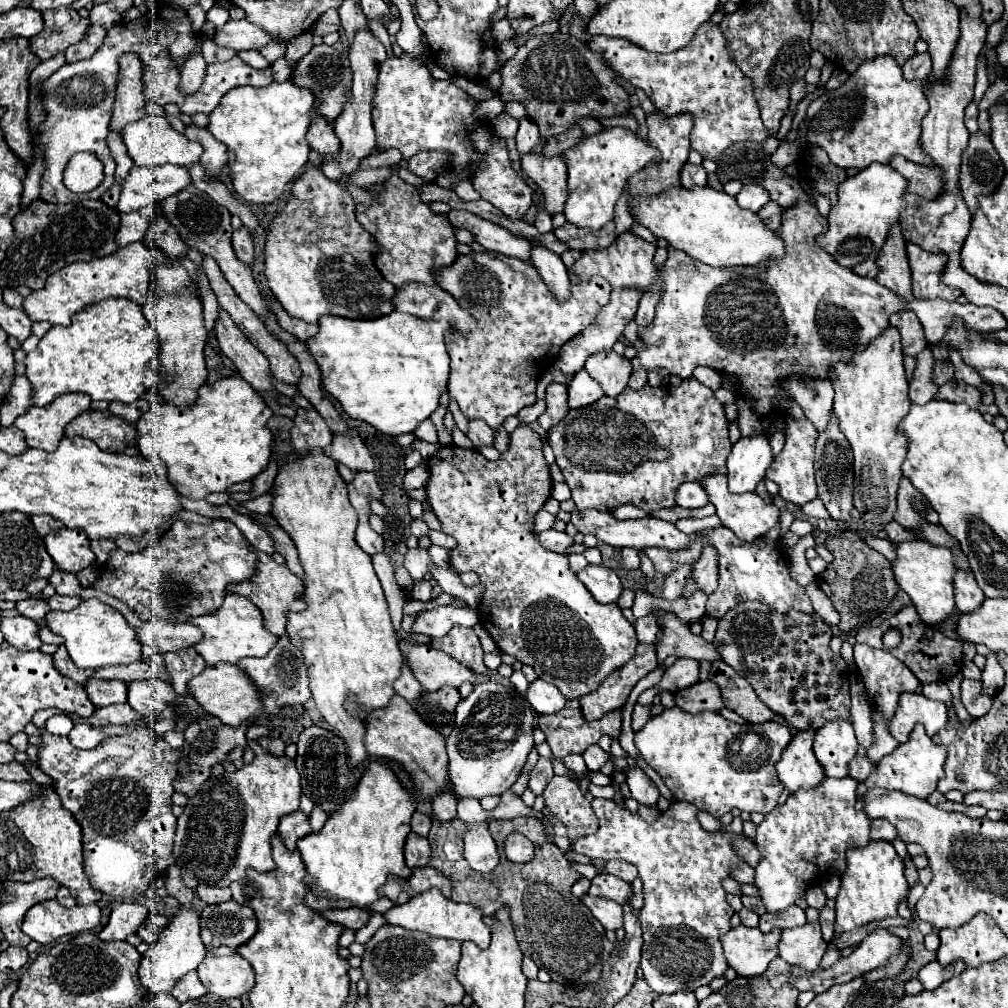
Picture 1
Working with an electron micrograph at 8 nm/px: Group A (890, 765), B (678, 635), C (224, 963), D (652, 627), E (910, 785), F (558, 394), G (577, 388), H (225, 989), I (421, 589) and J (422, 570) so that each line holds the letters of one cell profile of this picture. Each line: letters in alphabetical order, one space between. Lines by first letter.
A E
B
C H
D
F
G
I
J

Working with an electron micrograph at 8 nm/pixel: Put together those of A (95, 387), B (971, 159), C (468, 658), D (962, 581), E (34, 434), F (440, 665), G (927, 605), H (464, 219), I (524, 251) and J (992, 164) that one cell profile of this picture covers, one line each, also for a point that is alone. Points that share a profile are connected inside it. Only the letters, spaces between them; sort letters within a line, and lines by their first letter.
A
B J
C
D
E
F
G
H I

